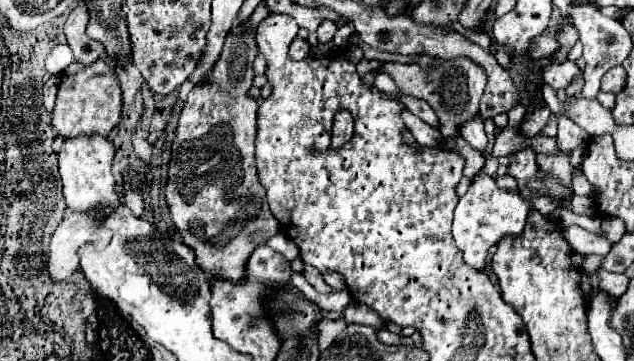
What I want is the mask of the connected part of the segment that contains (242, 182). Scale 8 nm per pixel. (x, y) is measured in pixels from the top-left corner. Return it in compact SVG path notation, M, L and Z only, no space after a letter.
M250 21L236 23L228 31L220 61L212 67L212 73L208 73L208 81L202 81L190 91L178 121L176 139L172 143L166 201L172 221L182 233L182 241L196 251L196 263L204 269L208 281L210 277L224 277L238 283L244 277L246 259L252 255L252 249L264 245L272 235L280 231L280 223L272 217L268 209L266 189L260 185L254 161L258 103L248 93L256 75L252 67L254 57L258 55L254 35L256 27L252 27Z

